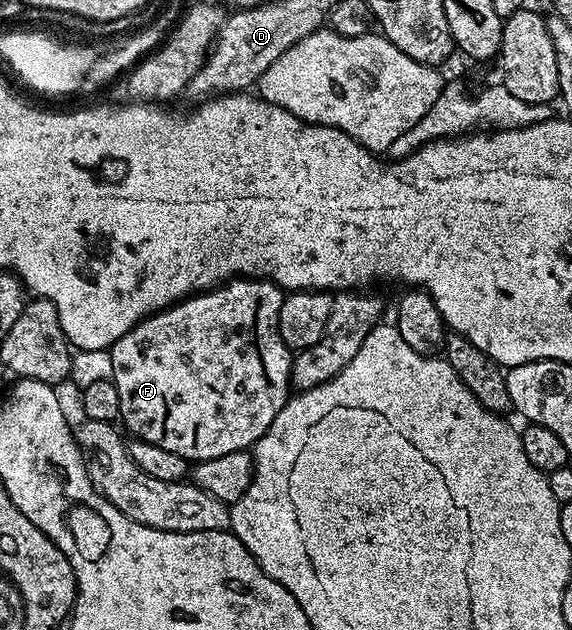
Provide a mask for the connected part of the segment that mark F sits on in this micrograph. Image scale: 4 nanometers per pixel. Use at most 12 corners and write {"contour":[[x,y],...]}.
{"contour":[[238,277],[111,345],[126,433],[192,463],[289,401],[284,291]]}

